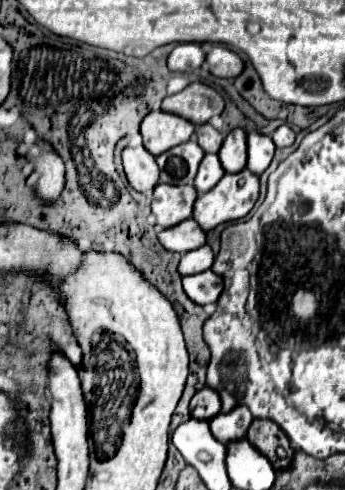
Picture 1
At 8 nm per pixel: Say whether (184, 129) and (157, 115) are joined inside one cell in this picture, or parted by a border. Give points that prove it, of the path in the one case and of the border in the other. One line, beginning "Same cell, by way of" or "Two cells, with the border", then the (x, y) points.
Same cell, by way of (181, 123)

